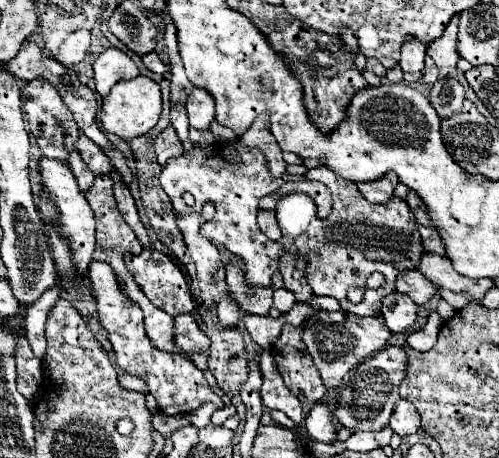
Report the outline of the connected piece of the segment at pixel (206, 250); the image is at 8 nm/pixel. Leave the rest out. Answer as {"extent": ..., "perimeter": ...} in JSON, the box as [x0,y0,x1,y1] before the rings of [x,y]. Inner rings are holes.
{"extent":[177,203,227,305],"perimeter":[[[205,203],[201,213],[189,213],[189,215],[179,215],[177,213],[177,225],[185,237],[185,243],[189,247],[189,253],[197,265],[197,281],[201,289],[201,299],[205,305],[213,305],[215,299],[227,291],[225,283],[225,263],[221,261],[219,249],[205,239],[199,233],[199,225],[203,221],[213,219],[215,215],[215,205]]]}

